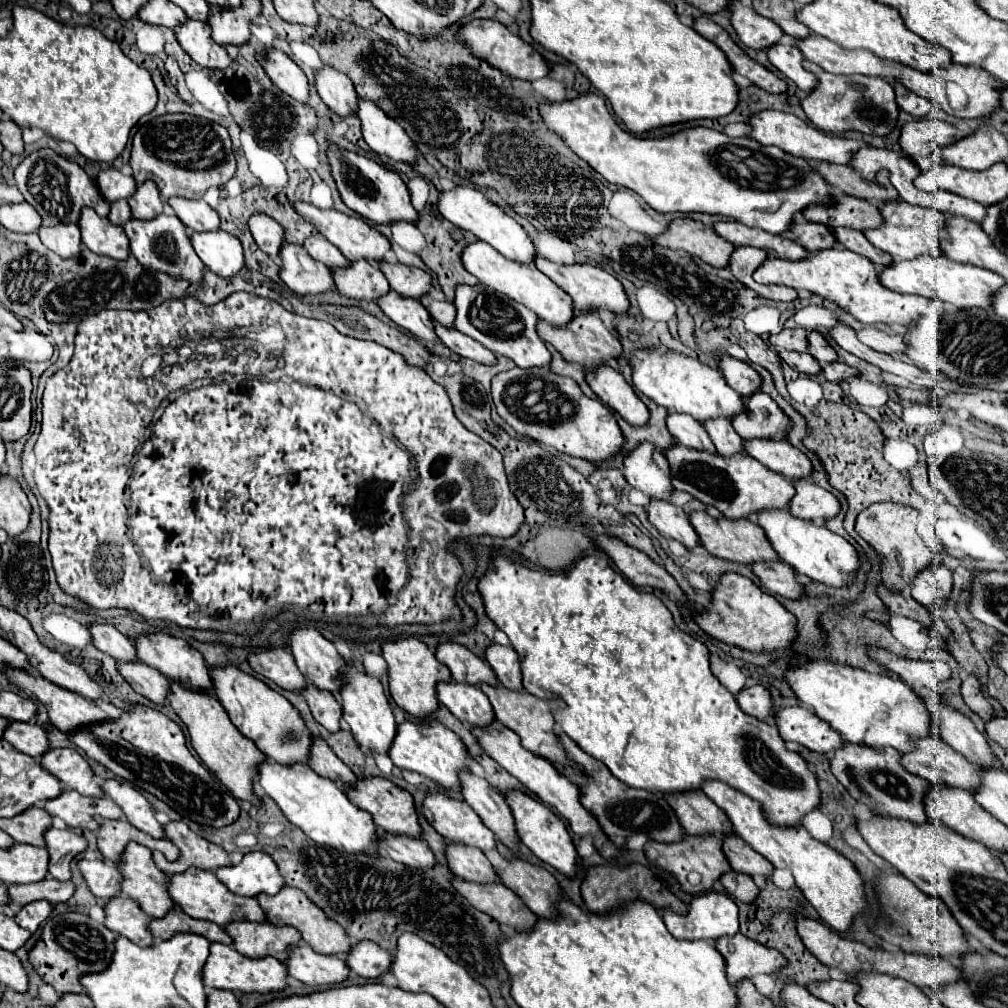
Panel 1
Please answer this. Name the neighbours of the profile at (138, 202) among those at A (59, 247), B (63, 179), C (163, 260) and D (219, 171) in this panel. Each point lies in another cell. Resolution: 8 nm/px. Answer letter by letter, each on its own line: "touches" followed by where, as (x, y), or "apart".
A: apart
B: apart
C: touches (148, 219)
D: touches (156, 185)

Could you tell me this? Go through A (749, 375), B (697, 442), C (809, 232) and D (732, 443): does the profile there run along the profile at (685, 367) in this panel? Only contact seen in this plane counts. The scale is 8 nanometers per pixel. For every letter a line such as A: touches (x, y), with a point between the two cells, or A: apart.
A: touches (729, 385)
B: touches (687, 414)
C: apart
D: touches (717, 417)

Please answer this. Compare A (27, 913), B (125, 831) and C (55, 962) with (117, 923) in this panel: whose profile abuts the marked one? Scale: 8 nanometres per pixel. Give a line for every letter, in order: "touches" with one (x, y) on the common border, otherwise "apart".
A: apart
B: apart
C: touches (110, 930)

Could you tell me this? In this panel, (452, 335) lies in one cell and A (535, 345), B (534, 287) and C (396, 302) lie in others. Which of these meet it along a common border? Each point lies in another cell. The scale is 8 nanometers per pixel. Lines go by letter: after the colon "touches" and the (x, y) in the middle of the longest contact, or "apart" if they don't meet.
A: touches (475, 339)
B: apart
C: touches (435, 331)

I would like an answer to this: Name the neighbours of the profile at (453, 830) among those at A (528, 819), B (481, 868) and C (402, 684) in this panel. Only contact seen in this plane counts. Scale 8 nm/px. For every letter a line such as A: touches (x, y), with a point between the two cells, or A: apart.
A: apart
B: touches (465, 844)
C: apart

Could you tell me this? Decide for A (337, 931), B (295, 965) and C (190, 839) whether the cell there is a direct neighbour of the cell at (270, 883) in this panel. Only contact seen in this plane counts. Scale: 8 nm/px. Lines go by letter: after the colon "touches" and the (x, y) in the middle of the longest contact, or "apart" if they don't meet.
A: touches (273, 895)
B: apart
C: touches (224, 867)

